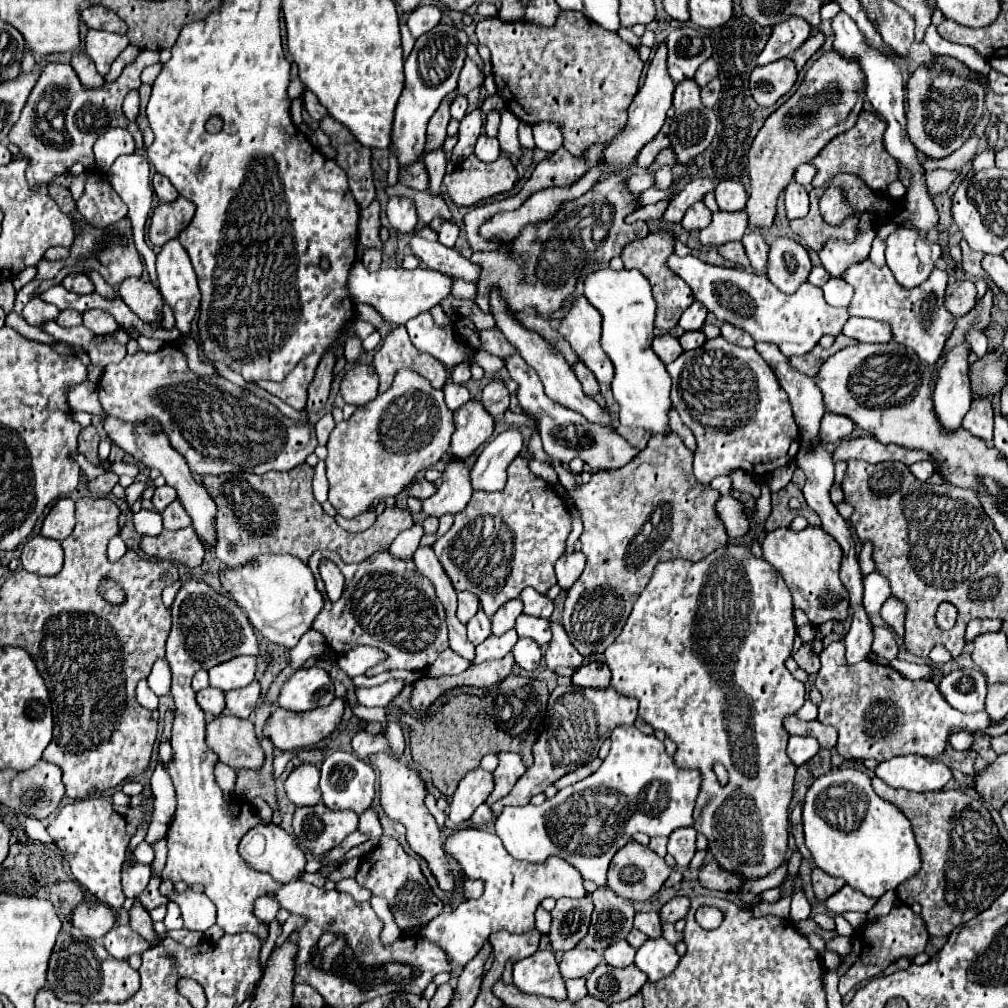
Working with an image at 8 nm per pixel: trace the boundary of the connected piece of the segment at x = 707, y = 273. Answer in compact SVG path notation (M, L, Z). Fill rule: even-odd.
M671 255L667 265L693 289L695 299L703 303L707 311L711 311L719 321L745 329L755 341L775 343L785 357L809 353L809 349L813 349L825 333L837 337L849 319L847 307L827 305L823 291L809 283L803 283L791 295L785 295L767 279L767 275L759 275L741 267L715 267L693 255Z

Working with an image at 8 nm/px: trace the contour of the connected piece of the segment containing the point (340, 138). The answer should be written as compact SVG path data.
M333 117L321 119L321 129L331 139L331 147L337 151L337 165L341 165L349 179L349 189L361 209L369 207L375 199L375 187L371 177L371 149L357 143L357 139L337 123Z

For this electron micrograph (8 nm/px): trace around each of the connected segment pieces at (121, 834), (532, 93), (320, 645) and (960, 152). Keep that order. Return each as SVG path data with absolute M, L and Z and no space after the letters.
M101 795L65 805L49 825L49 835L55 837L57 845L65 851L73 877L111 909L121 909L125 901L121 891L121 865L129 839L135 835L141 819L143 811L137 807L131 809L131 823L127 823L127 819L115 811L111 797Z
M561 11L555 25L543 27L529 21L501 21L499 17L487 17L477 23L477 39L481 45L491 49L493 77L497 85L497 95L505 101L505 107L517 115L521 121L535 125L541 121L559 123L563 131L563 147L577 155L597 141L609 145L617 131L627 121L627 107L631 105L643 71L643 61L637 49L623 41L615 33L605 33L605 29L593 25L587 17L577 11Z
M315 629L307 631L307 633L301 637L301 641L291 649L291 663L283 669L283 673L277 677L277 681L271 683L271 689L269 689L267 699L269 699L271 703L275 703L277 697L279 697L279 689L281 689L283 681L285 681L291 673L295 673L299 667L303 667L303 663L305 663L309 657L321 655L325 649L327 649L325 637L321 637L321 633L317 633Z
M990 113L983 114L981 120L974 128L974 132L961 148L953 152L949 157L942 159L927 159L923 162L925 171L934 169L959 169L969 159L971 159L977 151L980 138L984 135L986 127L990 122Z

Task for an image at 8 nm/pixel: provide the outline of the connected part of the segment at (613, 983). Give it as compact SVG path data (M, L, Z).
M601 963L587 975L589 995L601 997L601 1001L605 1003L623 1001L639 993L645 983L647 983L647 975L639 971L635 965L617 969L617 967L609 967L607 963Z

